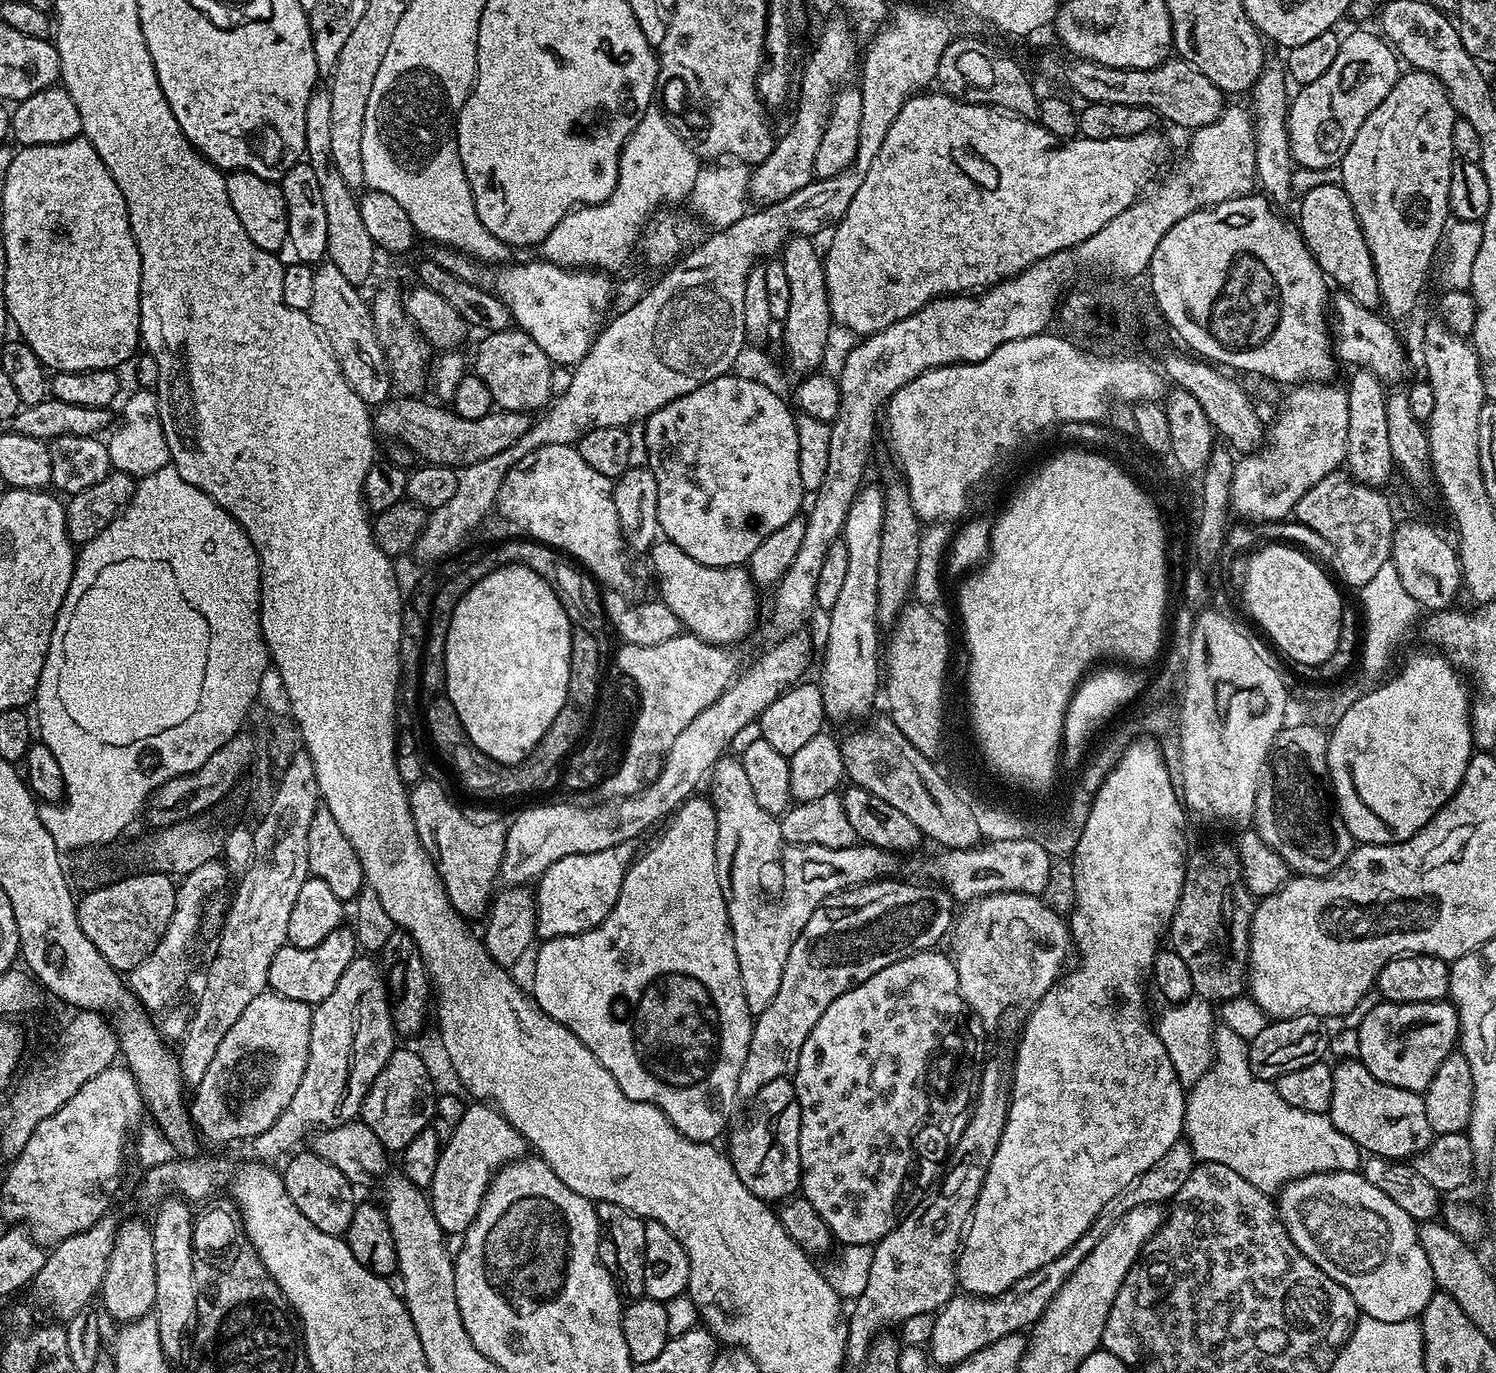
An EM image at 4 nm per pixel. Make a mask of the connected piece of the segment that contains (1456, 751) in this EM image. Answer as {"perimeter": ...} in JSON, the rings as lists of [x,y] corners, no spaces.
{"perimeter":[[[1428,652],[1410,657],[1404,669],[1382,688],[1365,691],[1342,714],[1328,737],[1328,765],[1336,806],[1346,830],[1360,844],[1400,844],[1423,832],[1434,814],[1462,786],[1474,755],[1469,681],[1443,654]]]}

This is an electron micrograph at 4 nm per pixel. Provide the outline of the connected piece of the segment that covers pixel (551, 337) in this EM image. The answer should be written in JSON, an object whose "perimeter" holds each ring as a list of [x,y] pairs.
{"perimeter":[[[443,246],[435,249],[434,259],[442,270],[450,270],[458,278],[462,278],[471,284],[479,284],[481,288],[489,289],[502,301],[510,310],[515,327],[521,332],[525,332],[542,350],[548,355],[548,359],[553,365],[575,366],[581,360],[587,358],[592,351],[594,337],[598,330],[603,329],[610,316],[610,309],[613,307],[614,280],[611,275],[600,270],[585,270],[583,267],[569,268],[562,265],[552,264],[543,258],[536,258],[529,264],[512,264],[505,262],[499,266],[492,267],[475,261],[463,252],[456,251],[455,248],[445,248]]]}

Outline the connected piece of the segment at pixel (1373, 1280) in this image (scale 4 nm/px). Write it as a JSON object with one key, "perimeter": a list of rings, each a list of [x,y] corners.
{"perimeter":[[[1359,1171],[1319,1172],[1292,1180],[1285,1184],[1278,1193],[1278,1211],[1284,1229],[1290,1234],[1290,1238],[1298,1246],[1298,1250],[1302,1254],[1306,1254],[1306,1258],[1310,1258],[1310,1262],[1314,1262],[1314,1266],[1318,1266],[1330,1278],[1334,1278],[1334,1282],[1341,1284],[1352,1295],[1357,1309],[1363,1315],[1378,1318],[1378,1322],[1406,1322],[1424,1315],[1426,1306],[1438,1289],[1434,1274],[1430,1270],[1430,1261],[1426,1258],[1426,1250],[1422,1248],[1417,1221],[1412,1220],[1410,1214],[1406,1214],[1406,1210],[1402,1210],[1402,1206],[1397,1206],[1390,1198],[1386,1198],[1386,1194],[1382,1194],[1382,1190],[1378,1190],[1378,1186],[1371,1184]]]}

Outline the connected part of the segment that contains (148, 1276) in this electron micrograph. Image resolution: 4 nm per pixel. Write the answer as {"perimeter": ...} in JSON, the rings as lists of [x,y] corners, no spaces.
{"perimeter":[[[128,1220],[116,1229],[114,1246],[110,1250],[110,1258],[106,1262],[106,1274],[102,1278],[102,1286],[98,1293],[104,1299],[104,1308],[112,1316],[126,1316],[129,1321],[147,1317],[155,1309],[154,1302],[154,1242],[152,1230],[147,1223],[140,1220]]]}

